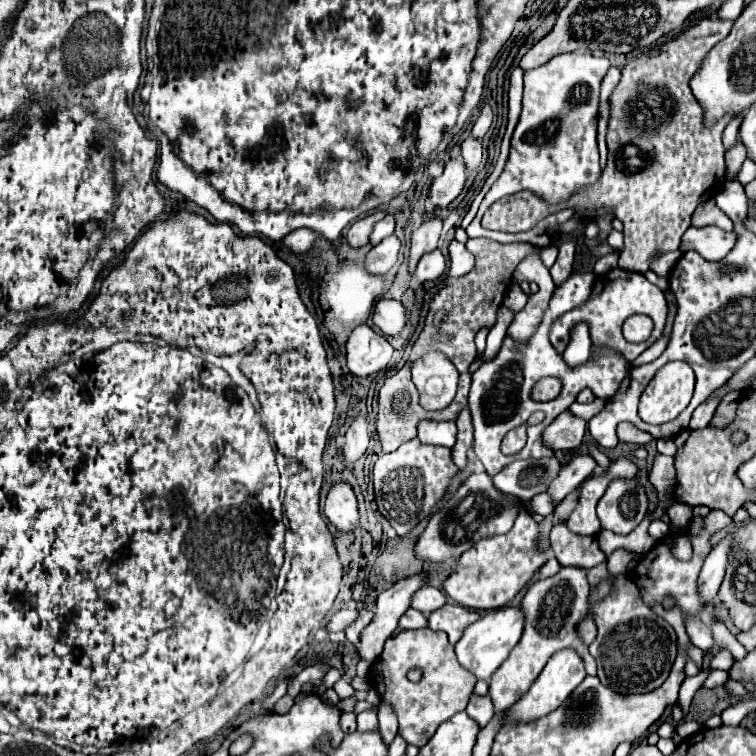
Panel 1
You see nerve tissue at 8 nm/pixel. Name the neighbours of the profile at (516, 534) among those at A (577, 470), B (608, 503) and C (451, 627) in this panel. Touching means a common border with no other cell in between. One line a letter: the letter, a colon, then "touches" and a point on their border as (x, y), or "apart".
A: apart
B: apart
C: touches (464, 606)

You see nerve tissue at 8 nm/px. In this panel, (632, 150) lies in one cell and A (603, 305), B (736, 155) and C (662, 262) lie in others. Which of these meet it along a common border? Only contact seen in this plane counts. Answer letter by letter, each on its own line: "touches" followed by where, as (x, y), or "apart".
A: touches (631, 270)
B: touches (725, 164)
C: touches (661, 252)

